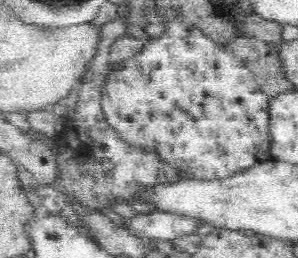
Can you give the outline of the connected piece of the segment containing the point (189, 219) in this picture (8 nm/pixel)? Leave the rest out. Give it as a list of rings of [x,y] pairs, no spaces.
[[[154,209],[154,211],[137,215],[126,220],[128,229],[136,236],[154,239],[174,240],[184,234],[194,233],[204,224],[195,214]]]

